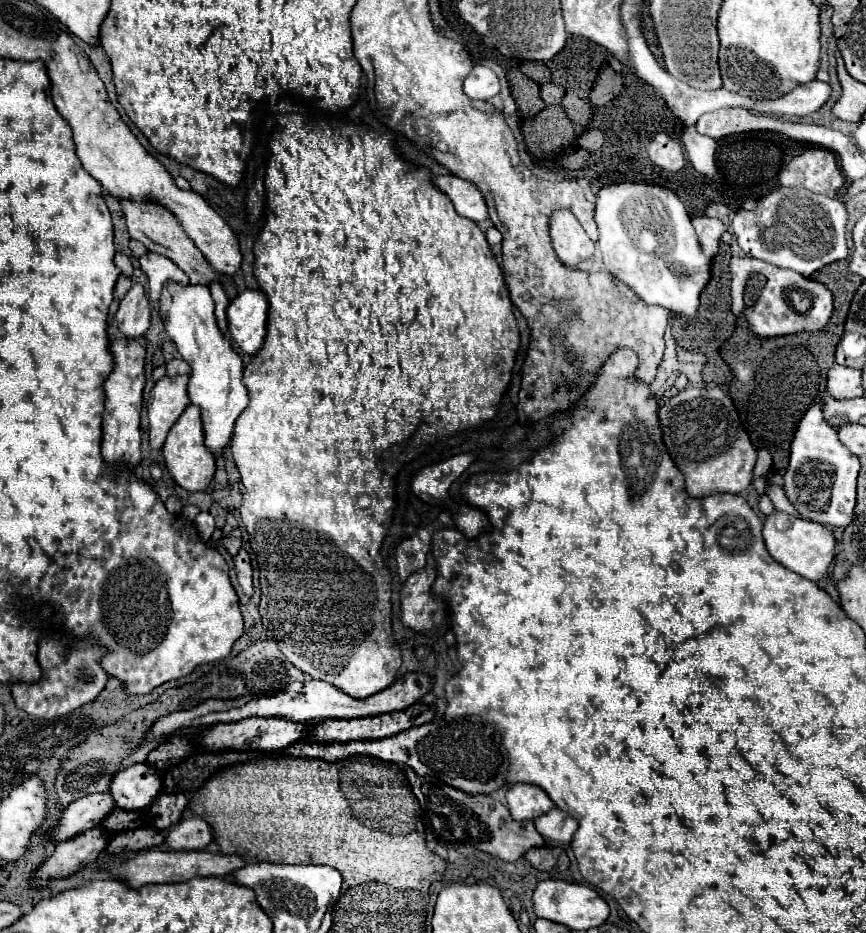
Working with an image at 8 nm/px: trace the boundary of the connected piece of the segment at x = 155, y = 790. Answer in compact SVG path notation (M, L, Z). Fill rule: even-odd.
M148 761L136 763L116 775L110 791L118 807L142 809L148 807L160 795L162 775Z

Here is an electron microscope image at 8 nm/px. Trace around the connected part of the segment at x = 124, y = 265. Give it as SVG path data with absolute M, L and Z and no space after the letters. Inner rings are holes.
M116 252L114 259L114 263L116 263L116 267L124 273L124 275L132 275L132 271L134 271L134 267L132 267L132 263L130 263L130 259L124 253Z

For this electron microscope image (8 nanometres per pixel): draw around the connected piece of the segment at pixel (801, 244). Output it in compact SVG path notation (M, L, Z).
M778 187L760 197L754 211L736 211L732 231L746 255L810 277L824 265L848 257L846 221L844 203L802 187Z

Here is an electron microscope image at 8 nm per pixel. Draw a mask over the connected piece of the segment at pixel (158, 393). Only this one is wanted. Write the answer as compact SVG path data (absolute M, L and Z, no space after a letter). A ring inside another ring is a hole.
M166 375L156 381L152 389L152 399L148 405L152 449L160 449L164 445L164 439L170 427L190 405L188 391L186 391L188 379L190 379L188 375L176 375L176 377Z

